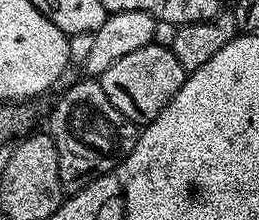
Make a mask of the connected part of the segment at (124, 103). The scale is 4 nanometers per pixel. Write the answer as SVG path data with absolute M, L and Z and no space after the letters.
M152 42L143 49L135 49L135 53L127 53L127 57L119 57L111 69L102 73L99 82L103 93L107 93L107 101L111 101L111 105L115 105L123 117L132 123L144 125L163 113L165 106L185 84L186 74L172 47L161 47L157 42Z

